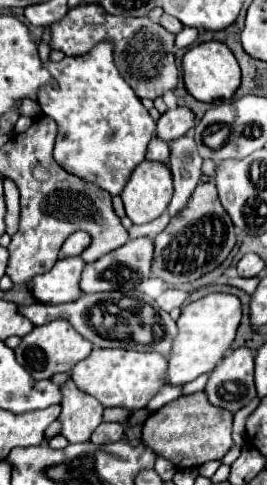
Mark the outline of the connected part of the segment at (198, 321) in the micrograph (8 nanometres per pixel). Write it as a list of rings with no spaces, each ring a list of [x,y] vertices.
[[[207,293],[205,297],[183,307],[181,317],[177,319],[179,333],[173,341],[167,383],[183,385],[197,379],[203,373],[209,373],[225,357],[225,351],[231,347],[241,317],[243,317],[241,301],[237,295],[231,293]]]

